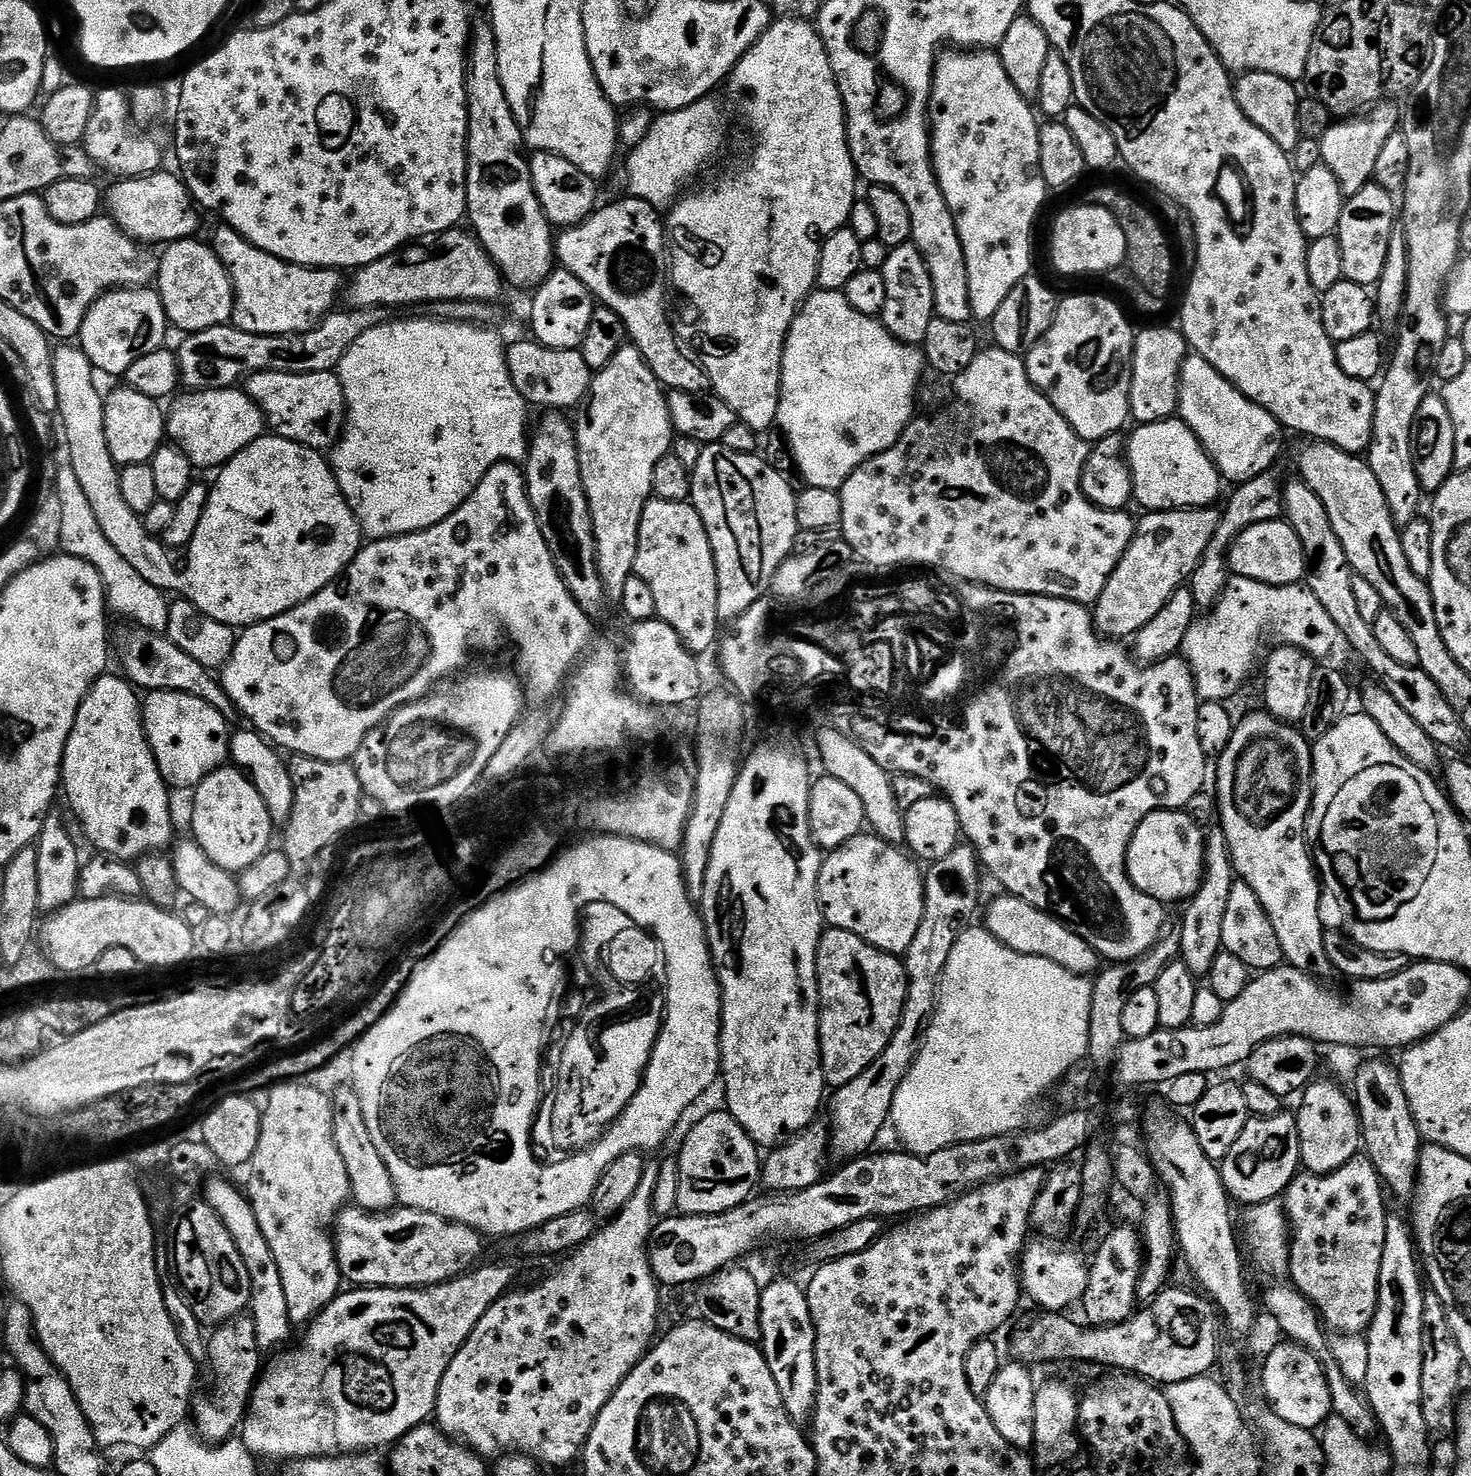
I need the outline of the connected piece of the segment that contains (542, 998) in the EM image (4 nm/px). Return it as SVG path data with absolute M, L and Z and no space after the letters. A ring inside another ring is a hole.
M596 834L593 840L584 840L573 848L559 853L548 867L529 876L527 880L511 887L507 892L485 899L481 908L477 907L470 915L461 920L460 925L445 938L437 952L427 960L417 963L410 982L404 987L404 993L396 999L394 1007L382 1017L357 1044L352 1045L352 1077L350 1083L358 1094L358 1102L362 1102L362 1114L366 1118L366 1130L370 1130L370 1138L374 1138L374 1146L378 1146L378 1154L382 1154L382 1162L386 1162L386 1170L390 1170L390 1178L394 1178L397 1201L405 1208L426 1210L430 1214L438 1214L444 1220L454 1224L465 1224L475 1232L488 1236L517 1236L539 1230L550 1218L558 1218L562 1214L583 1209L591 1201L594 1190L610 1162L625 1156L627 1152L649 1154L660 1148L668 1140L668 1135L676 1128L680 1115L699 1098L707 1084L717 1083L720 1076L720 979L716 976L716 967L712 965L712 952L708 948L708 936L704 932L704 922L693 897L689 896L684 882L684 871L680 866L679 855L667 852L657 844L647 844L641 840L631 840L629 836L605 836ZM598 902L615 902L617 906L629 912L630 918L638 922L640 928L655 938L660 945L660 954L664 961L664 1019L660 1021L660 1035L652 1047L652 1056L648 1059L646 1069L647 1084L652 1092L641 1090L630 1098L630 1102L612 1124L608 1125L600 1139L589 1144L587 1148L573 1151L567 1157L565 1168L543 1168L532 1157L532 1148L528 1145L528 1135L534 1132L534 1117L538 1112L538 1097L542 1092L542 1082L535 1076L535 1066L539 1064L540 1024L543 1012L548 1012L548 1000L551 987L559 979L557 958L562 957L574 942L574 910L580 905L595 906Z

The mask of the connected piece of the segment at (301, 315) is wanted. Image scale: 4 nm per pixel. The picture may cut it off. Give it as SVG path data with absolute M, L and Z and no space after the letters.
M220 226L220 229L210 239L210 247L222 262L232 280L232 319L231 323L238 330L250 334L266 334L267 336L281 336L306 332L315 328L329 312L337 307L336 299L341 299L342 284L340 288L339 271L330 268L303 268L301 264L288 264L279 260L274 254L266 254L258 246L254 246L246 238L238 235L233 228Z

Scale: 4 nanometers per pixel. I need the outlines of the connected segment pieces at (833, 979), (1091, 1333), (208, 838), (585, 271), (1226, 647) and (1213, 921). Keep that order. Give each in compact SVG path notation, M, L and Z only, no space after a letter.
M828 928L820 933L816 977L820 991L820 1069L825 1085L835 1090L858 1078L858 1074L862 1074L862 1070L866 1070L866 1066L870 1066L870 1062L874 1062L882 1050L886 1050L894 1030L900 1025L908 979L901 957L891 956L889 952L870 946L858 938L858 934L837 928Z
M1169 1286L1163 1292L1154 1297L1154 1299L1147 1301L1143 1306L1137 1307L1130 1318L1126 1318L1121 1324L1108 1324L1104 1328L1095 1326L1085 1326L1083 1323L1075 1324L1072 1320L1067 1320L1067 1315L1059 1312L1041 1311L1040 1316L1032 1316L1025 1324L1020 1324L1016 1328L1016 1333L1012 1336L1012 1352L1017 1361L1025 1366L1033 1366L1032 1364L1046 1364L1050 1360L1085 1360L1088 1364L1101 1364L1104 1368L1112 1368L1108 1370L1115 1370L1120 1374L1131 1374L1134 1376L1143 1376L1145 1380L1151 1380L1157 1386L1167 1386L1176 1382L1186 1382L1187 1379L1198 1378L1199 1376L1208 1376L1212 1372L1212 1363L1216 1360L1216 1326L1212 1322L1212 1314L1209 1303L1205 1300L1203 1295L1197 1294L1195 1291L1187 1292L1184 1288L1175 1288Z
M225 766L212 772L194 789L192 800L192 832L204 853L222 870L239 874L246 871L262 854L273 847L272 816L262 802L262 794L254 790L252 781L235 766Z
M631 194L625 197L625 200L616 200L605 208L604 205L597 207L582 223L563 229L554 240L555 259L563 271L578 277L603 307L614 310L614 314L622 318L627 339L641 352L665 389L707 393L710 388L708 376L700 365L693 364L680 349L680 341L672 331L666 311L666 228L661 213L650 202L639 200Z
M1241 576L1231 577L1225 583L1223 594L1205 616L1206 619L1199 619L1192 624L1181 648L1182 658L1192 672L1196 695L1201 701L1228 702L1231 696L1239 694L1240 687L1245 684L1258 658L1267 630L1282 638L1285 645L1302 649L1314 660L1326 657L1340 642L1337 626L1330 620L1330 614L1323 609L1322 602L1318 601L1314 592L1302 582L1278 587Z
M1219 826L1213 827L1206 836L1204 846L1204 876L1200 888L1183 905L1184 917L1180 920L1180 960L1197 978L1207 977L1214 966L1214 958L1223 949L1222 921L1226 918L1226 905L1230 899L1230 886L1237 879L1236 870L1232 867L1232 856L1228 852L1228 843Z

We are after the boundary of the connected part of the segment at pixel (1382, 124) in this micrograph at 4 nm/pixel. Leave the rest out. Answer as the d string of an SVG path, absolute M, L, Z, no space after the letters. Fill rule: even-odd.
M1381 102L1369 107L1363 114L1333 122L1320 137L1320 159L1323 167L1328 168L1330 174L1334 174L1345 198L1358 194L1362 186L1370 183L1374 177L1374 165L1378 163L1378 153L1386 138L1398 131L1398 108L1396 112L1392 104L1395 103Z

